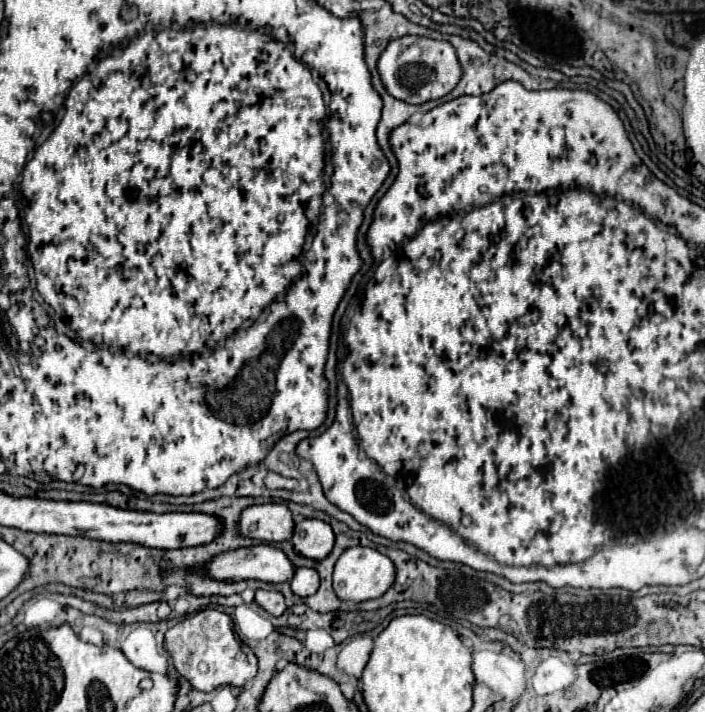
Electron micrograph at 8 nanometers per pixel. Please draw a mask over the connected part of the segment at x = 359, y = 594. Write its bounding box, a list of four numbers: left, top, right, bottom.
[333,546,395,602]

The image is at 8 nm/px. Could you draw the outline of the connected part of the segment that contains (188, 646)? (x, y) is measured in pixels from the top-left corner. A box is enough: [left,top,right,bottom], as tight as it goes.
[163,608,257,692]

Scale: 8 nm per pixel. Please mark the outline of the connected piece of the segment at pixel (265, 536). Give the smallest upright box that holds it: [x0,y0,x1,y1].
[239,502,295,542]

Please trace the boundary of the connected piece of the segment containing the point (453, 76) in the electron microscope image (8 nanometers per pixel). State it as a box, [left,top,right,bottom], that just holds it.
[377,36,461,104]

